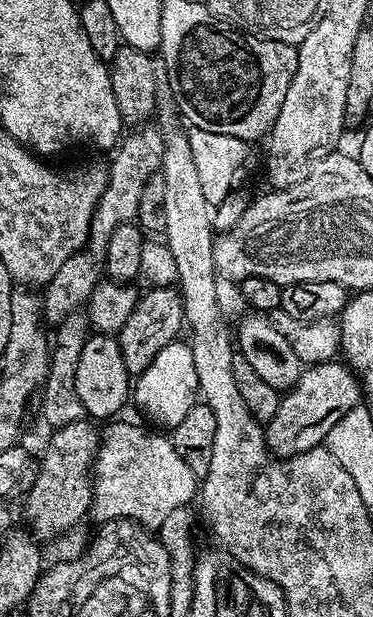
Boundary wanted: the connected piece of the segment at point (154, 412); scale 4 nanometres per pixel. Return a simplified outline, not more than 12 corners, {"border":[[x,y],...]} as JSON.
{"border":[[187,343],[162,346],[130,396],[160,430],[198,402]]}

